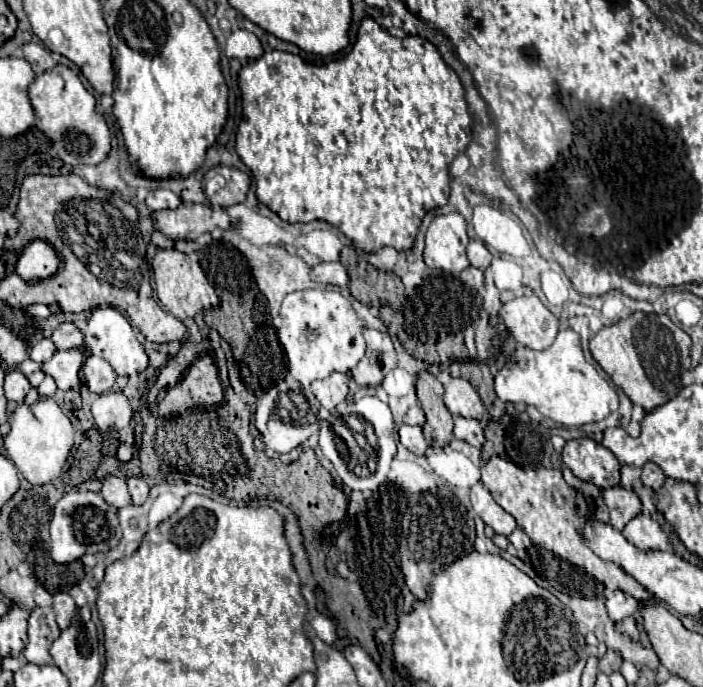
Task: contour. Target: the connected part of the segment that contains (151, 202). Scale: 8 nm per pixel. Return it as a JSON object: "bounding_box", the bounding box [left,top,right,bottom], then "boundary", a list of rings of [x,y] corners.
{"bounding_box":[147,188,181,212],"boundary":[[[157,188],[157,190],[151,190],[149,196],[147,196],[147,208],[153,210],[153,212],[169,210],[169,208],[177,208],[179,204],[181,204],[181,198],[179,198],[177,194],[173,194],[171,190]]]}

